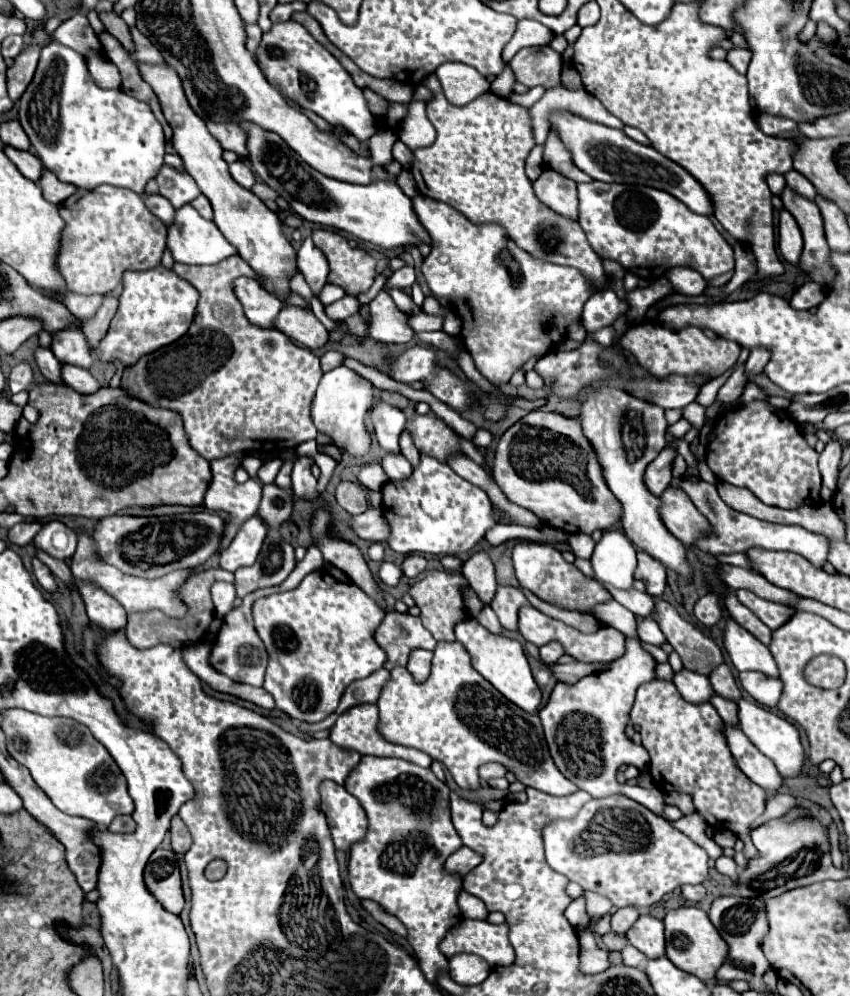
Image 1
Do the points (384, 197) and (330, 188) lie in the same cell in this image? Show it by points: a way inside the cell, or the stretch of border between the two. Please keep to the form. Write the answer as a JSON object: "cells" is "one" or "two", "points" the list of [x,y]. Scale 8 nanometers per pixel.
{"cells":"one","points":[[357,192]]}

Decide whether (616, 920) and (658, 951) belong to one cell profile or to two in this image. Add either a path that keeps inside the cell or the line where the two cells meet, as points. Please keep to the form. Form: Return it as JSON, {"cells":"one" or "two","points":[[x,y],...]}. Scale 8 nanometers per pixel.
{"cells":"two","points":[[626,935],[633,926],[633,923],[642,915],[642,911]]}

